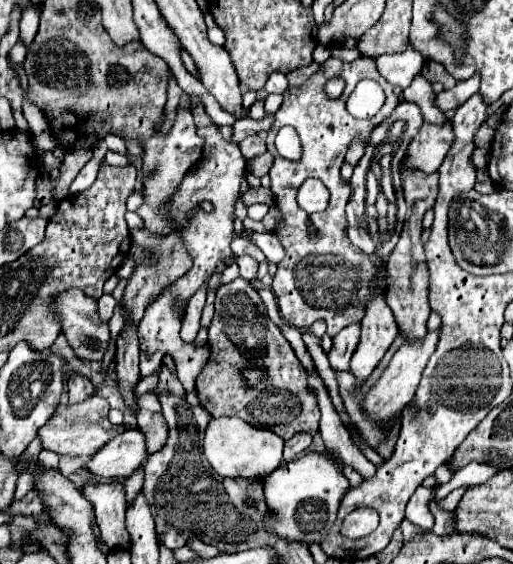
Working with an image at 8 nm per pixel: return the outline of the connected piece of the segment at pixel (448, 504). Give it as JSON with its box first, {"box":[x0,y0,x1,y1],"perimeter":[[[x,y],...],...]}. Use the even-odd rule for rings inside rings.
{"box":[435,487,465,511],"perimeter":[[[461,487],[461,489],[455,489],[455,491],[451,491],[445,499],[439,499],[439,501],[435,501],[435,503],[437,503],[437,507],[443,509],[443,511],[453,511],[453,509],[457,507],[457,503],[459,503],[459,499],[461,499],[463,493],[465,493],[463,487]]]}

